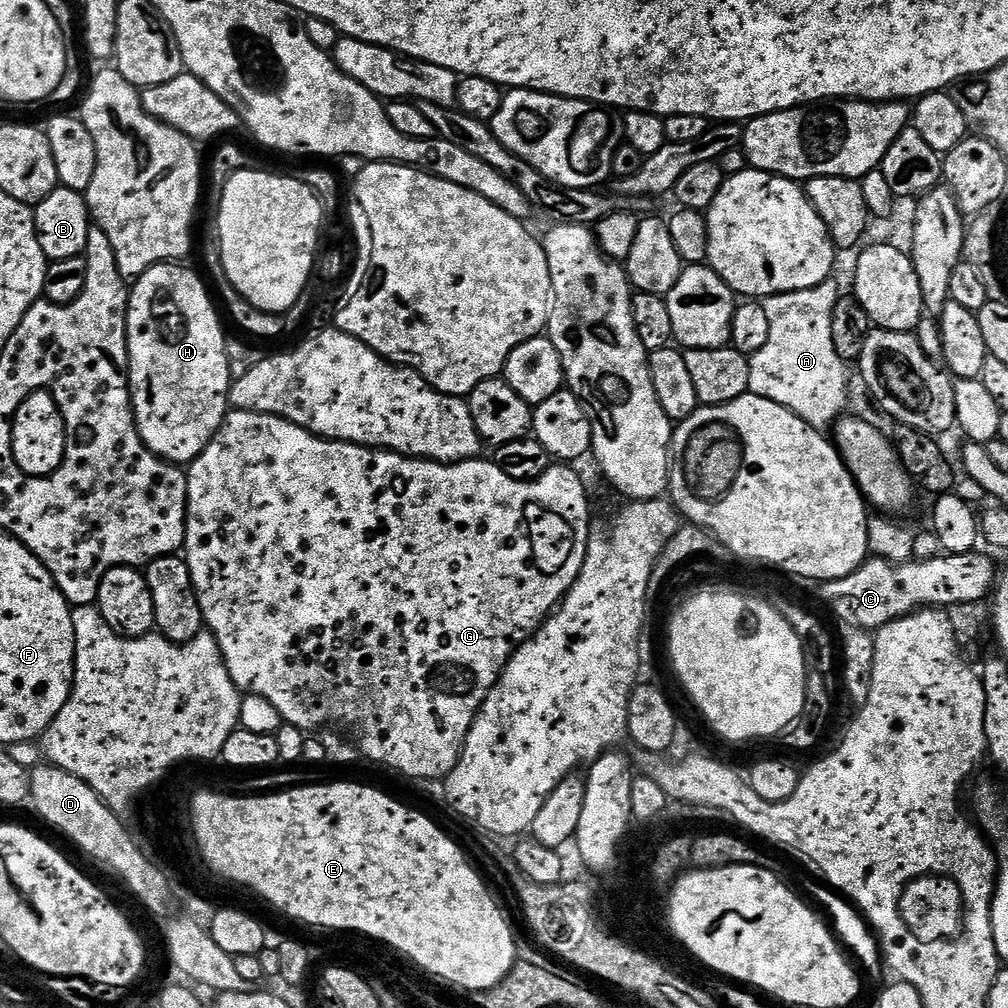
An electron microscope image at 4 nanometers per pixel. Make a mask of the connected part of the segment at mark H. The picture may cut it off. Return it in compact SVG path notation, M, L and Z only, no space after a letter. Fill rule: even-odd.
M179 263L155 264L130 288L128 297L128 389L132 392L132 413L142 442L169 464L187 466L199 458L202 450L223 426L230 405L228 391L232 375L226 354L226 331L208 297L209 285Z

